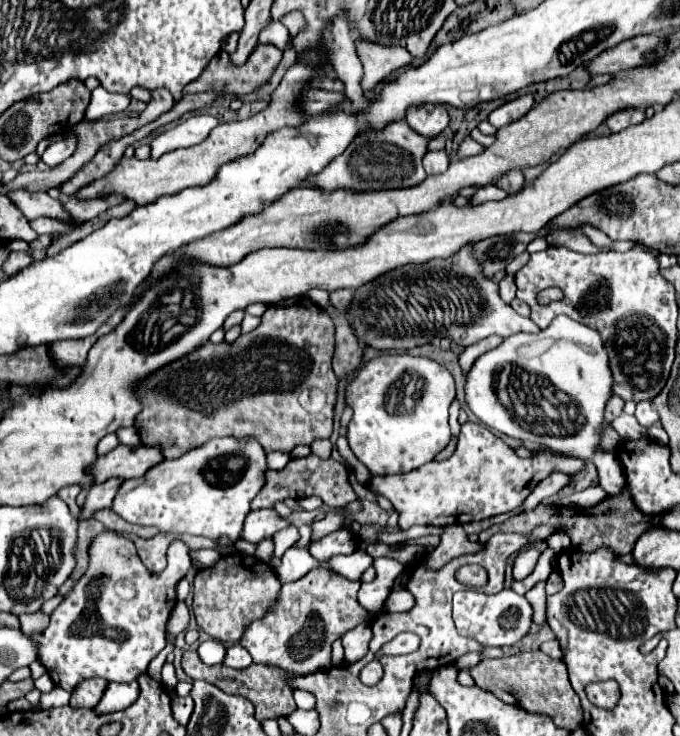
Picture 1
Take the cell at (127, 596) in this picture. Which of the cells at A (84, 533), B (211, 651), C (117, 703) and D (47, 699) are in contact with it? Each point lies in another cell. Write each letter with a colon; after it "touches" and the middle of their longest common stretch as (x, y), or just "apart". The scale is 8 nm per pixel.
A: touches (87, 553)
B: apart
C: touches (123, 681)
D: touches (63, 688)

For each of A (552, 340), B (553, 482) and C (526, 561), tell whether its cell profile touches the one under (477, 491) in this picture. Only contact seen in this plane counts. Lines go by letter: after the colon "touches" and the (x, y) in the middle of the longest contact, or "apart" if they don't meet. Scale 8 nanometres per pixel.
A: touches (489, 427)
B: touches (541, 480)
C: apart

